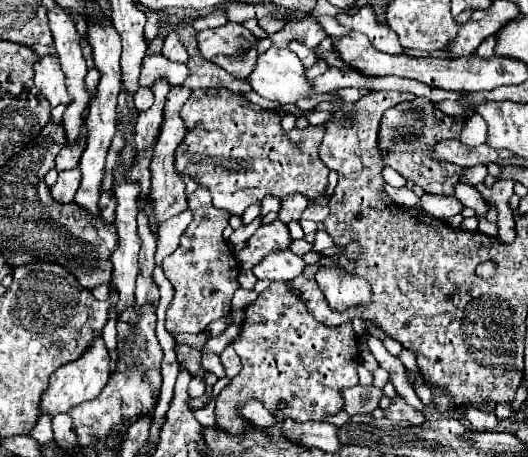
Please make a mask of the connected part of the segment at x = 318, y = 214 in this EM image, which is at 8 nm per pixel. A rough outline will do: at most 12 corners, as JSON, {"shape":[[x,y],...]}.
{"shape":[[310,203],[300,220],[323,222],[328,206]]}

